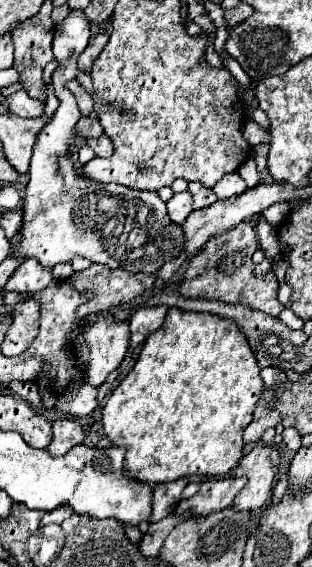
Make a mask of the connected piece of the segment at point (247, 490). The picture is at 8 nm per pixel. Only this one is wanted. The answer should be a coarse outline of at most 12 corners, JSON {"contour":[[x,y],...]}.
{"contour":[[253,447],[233,469],[249,481],[233,501],[235,509],[267,505],[279,453]]}

